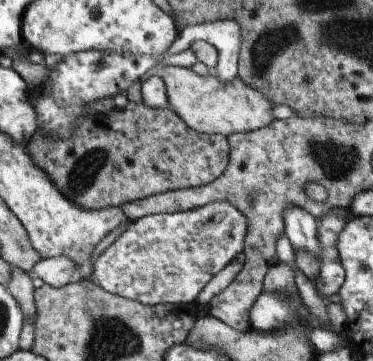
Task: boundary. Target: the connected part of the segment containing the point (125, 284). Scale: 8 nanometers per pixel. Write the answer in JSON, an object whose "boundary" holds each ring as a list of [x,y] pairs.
{"boundary":[[[216,200],[196,209],[176,213],[145,215],[130,222],[118,238],[98,254],[92,263],[90,279],[111,294],[144,305],[191,304],[213,275],[242,252],[246,230],[245,216],[225,201]]]}

